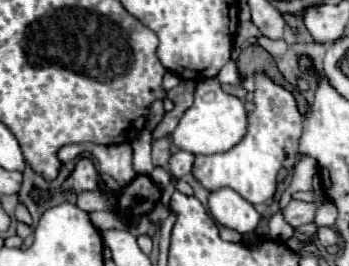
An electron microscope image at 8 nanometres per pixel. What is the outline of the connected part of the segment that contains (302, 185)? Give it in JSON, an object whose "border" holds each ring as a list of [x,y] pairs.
{"border":[[[302,157],[298,161],[298,165],[294,167],[292,181],[288,183],[286,191],[290,191],[290,195],[296,191],[312,191],[312,181],[314,181],[316,169],[318,169],[318,163],[312,157]]]}

